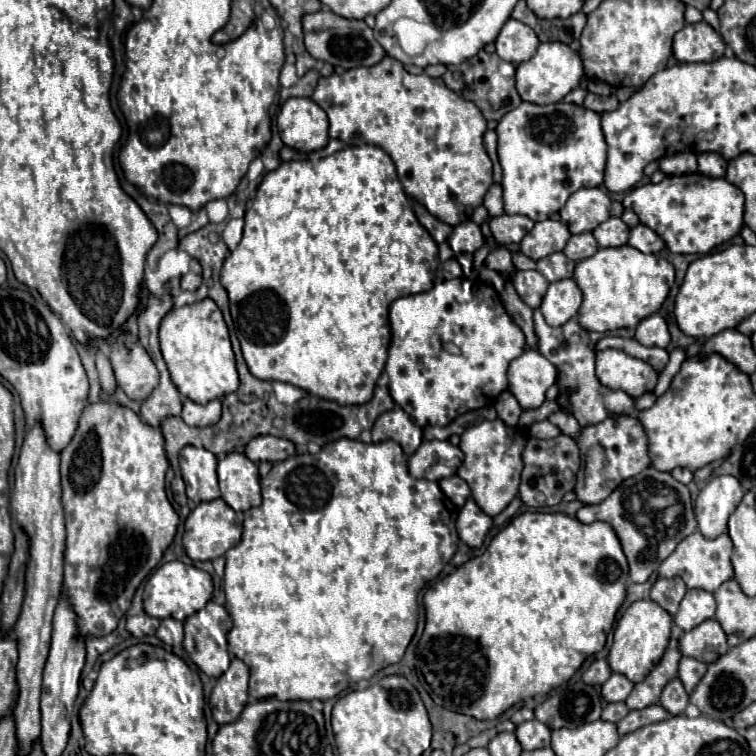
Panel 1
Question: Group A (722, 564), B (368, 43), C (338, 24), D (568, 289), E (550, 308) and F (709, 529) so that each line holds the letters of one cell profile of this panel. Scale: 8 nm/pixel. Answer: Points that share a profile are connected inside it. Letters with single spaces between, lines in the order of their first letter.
A
B C
D E
F

